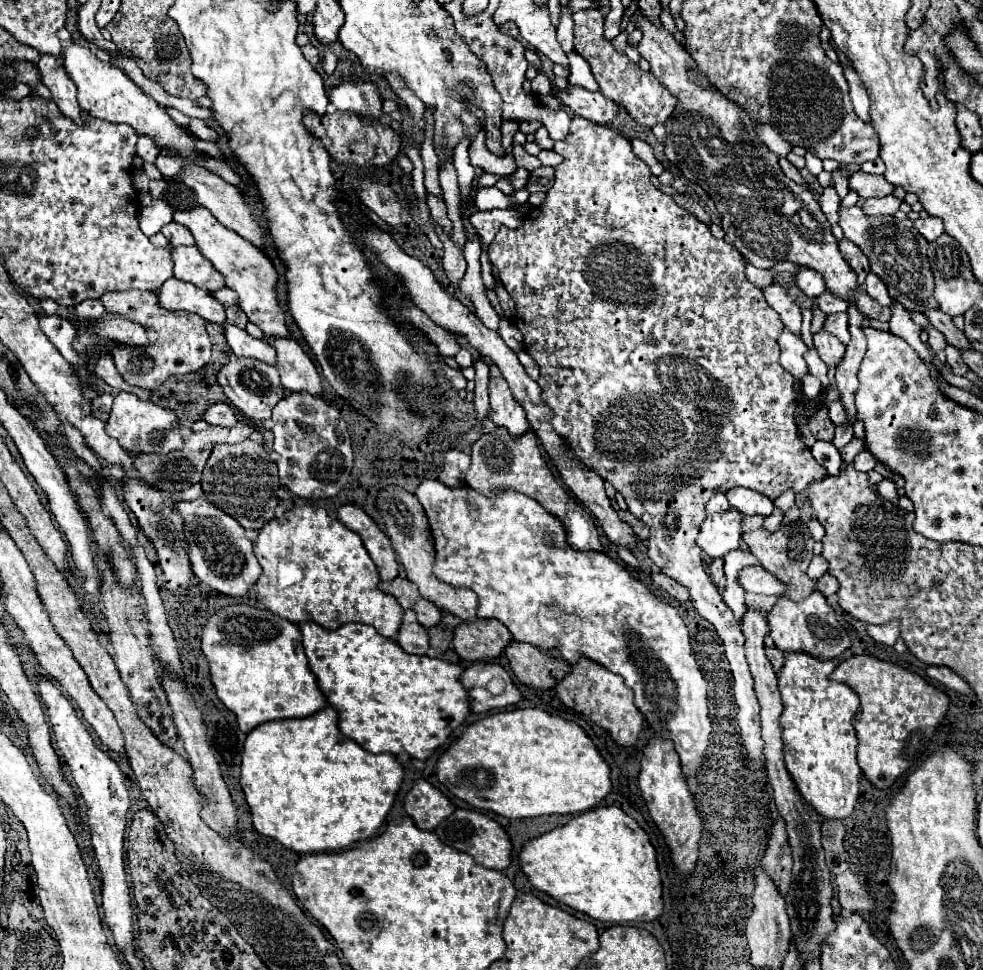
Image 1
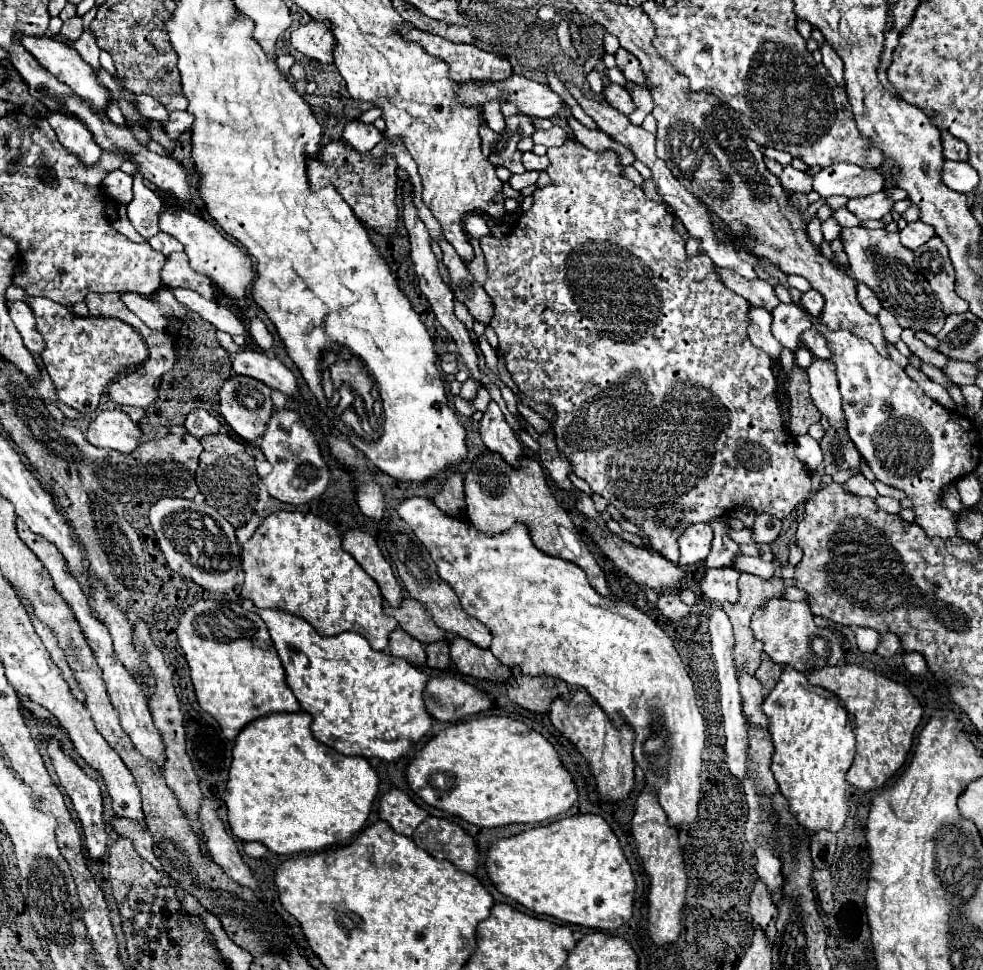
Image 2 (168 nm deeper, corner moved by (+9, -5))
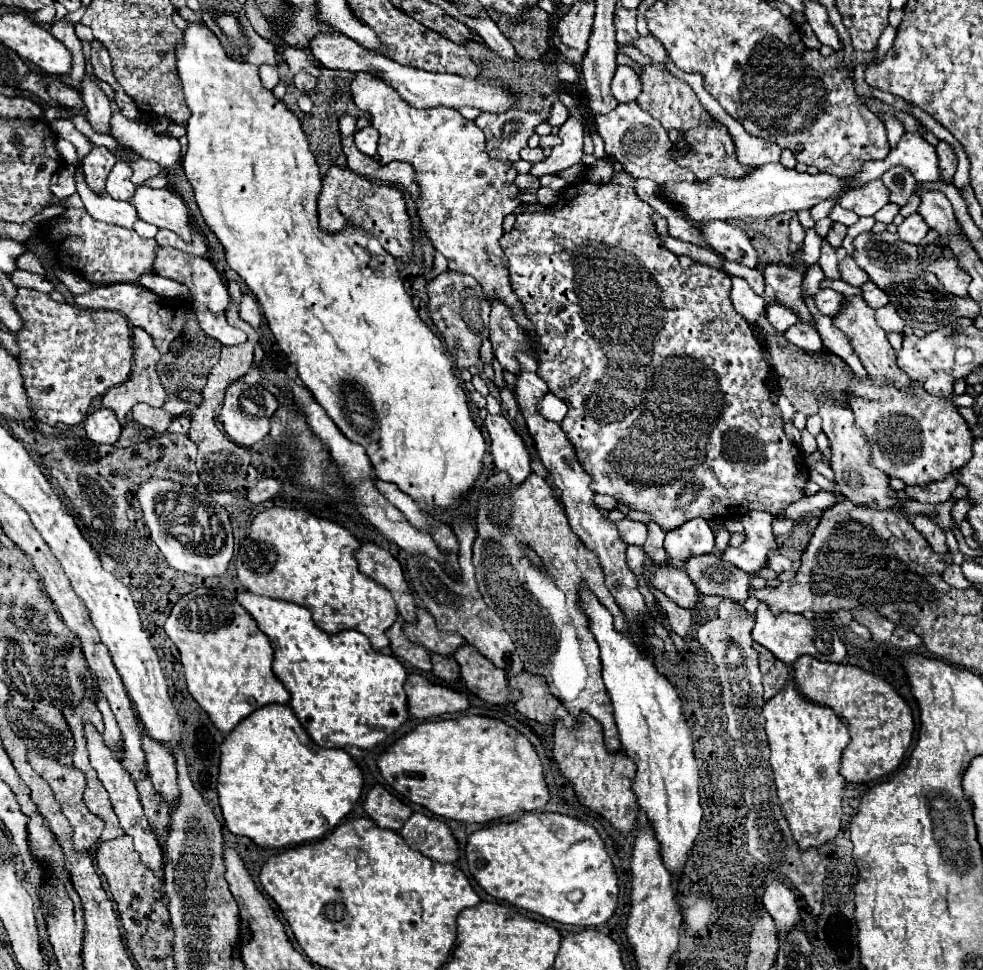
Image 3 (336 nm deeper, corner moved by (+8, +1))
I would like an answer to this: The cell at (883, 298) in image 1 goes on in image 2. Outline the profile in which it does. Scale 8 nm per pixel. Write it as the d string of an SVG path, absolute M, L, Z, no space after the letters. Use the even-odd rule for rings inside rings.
M857 284L857 300L859 300L859 304L861 304L869 314L879 314L881 304L879 304L875 292L869 290L869 286Z

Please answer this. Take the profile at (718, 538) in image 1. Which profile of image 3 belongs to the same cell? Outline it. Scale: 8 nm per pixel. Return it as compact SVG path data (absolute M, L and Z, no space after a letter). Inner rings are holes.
M704 518L688 520L680 528L666 532L664 550L672 566L682 566L688 556L708 554L714 550L714 532Z

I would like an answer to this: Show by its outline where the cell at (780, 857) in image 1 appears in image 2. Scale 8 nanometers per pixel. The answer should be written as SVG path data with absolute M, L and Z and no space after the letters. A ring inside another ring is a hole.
M761 878L755 882L753 894L749 898L749 912L753 916L753 922L755 924L761 924L763 930L767 932L769 940L773 942L773 938L777 934L777 928L775 928L775 922L777 922L777 906L775 906L775 902L771 898L769 888L765 886L765 882Z

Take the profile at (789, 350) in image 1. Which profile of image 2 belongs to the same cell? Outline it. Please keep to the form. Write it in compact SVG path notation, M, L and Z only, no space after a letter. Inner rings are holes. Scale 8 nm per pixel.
M751 308L751 326L747 330L751 342L763 350L771 360L779 360L783 346L779 344L779 340L771 334L771 314L767 310L755 310Z

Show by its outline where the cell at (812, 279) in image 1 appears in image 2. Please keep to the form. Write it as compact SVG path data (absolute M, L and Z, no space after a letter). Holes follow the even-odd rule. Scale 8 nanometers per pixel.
M807 290L801 294L801 304L811 312L811 316L819 316L823 310L823 296L817 290Z

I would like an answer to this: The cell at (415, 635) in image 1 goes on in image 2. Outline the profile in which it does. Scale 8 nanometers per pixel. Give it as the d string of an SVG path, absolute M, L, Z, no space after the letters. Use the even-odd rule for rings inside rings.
M397 626L397 630L389 634L389 654L405 658L407 662L417 666L423 666L427 662L425 646L419 640L415 640L411 634L407 634L401 626Z

